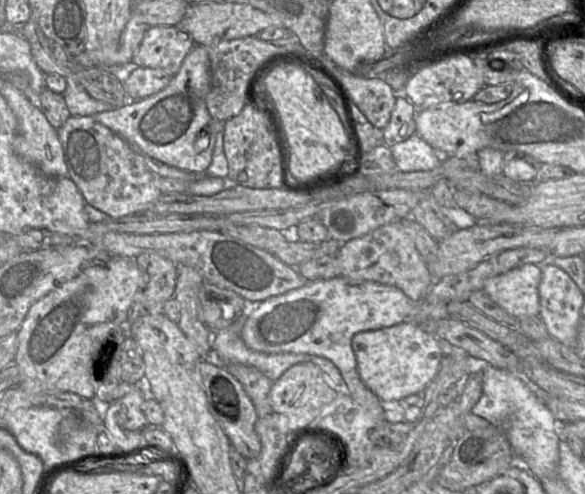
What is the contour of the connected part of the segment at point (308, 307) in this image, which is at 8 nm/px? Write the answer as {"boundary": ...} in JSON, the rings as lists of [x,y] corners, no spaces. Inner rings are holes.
{"boundary":[[[343,277],[315,280],[251,305],[246,312],[241,337],[250,349],[258,352],[311,354],[329,359],[339,369],[350,397],[374,418],[385,419],[385,404],[366,387],[358,374],[351,341],[359,332],[378,330],[411,319],[414,304],[394,286]]]}

